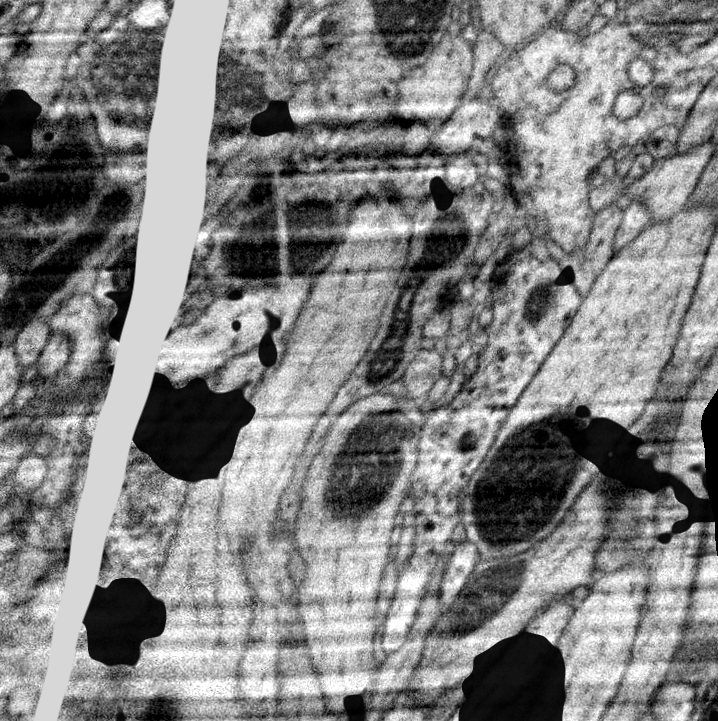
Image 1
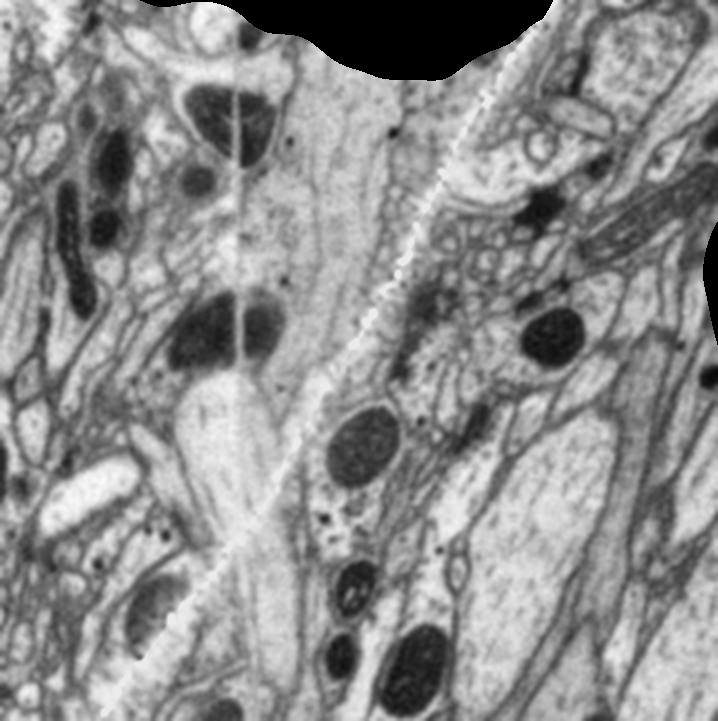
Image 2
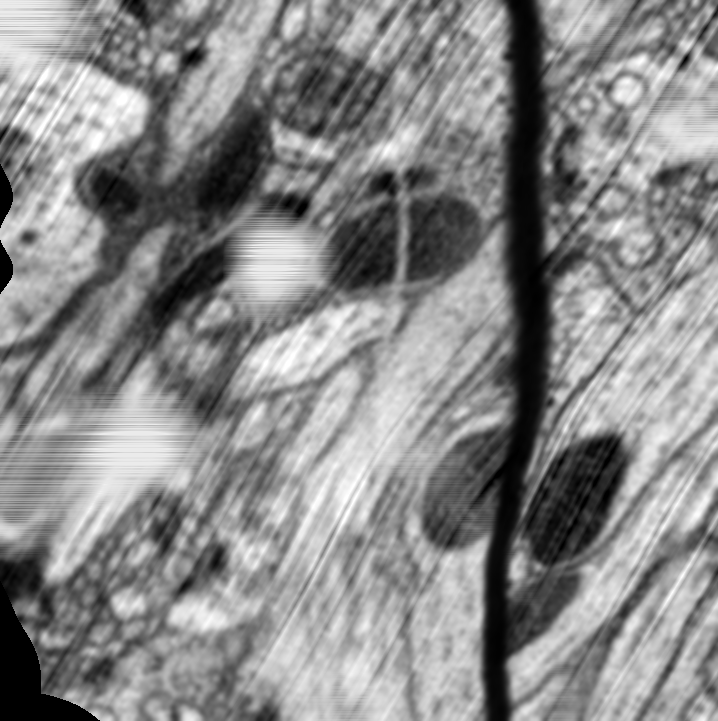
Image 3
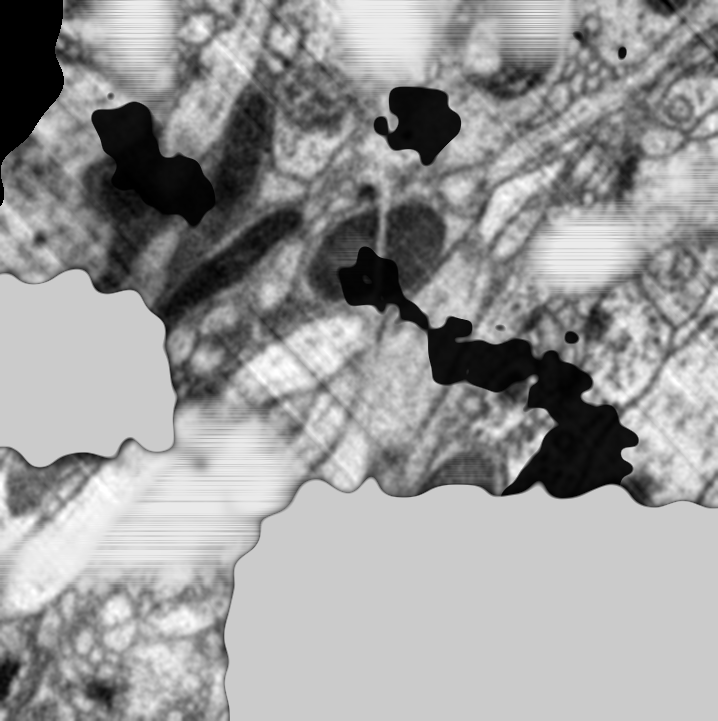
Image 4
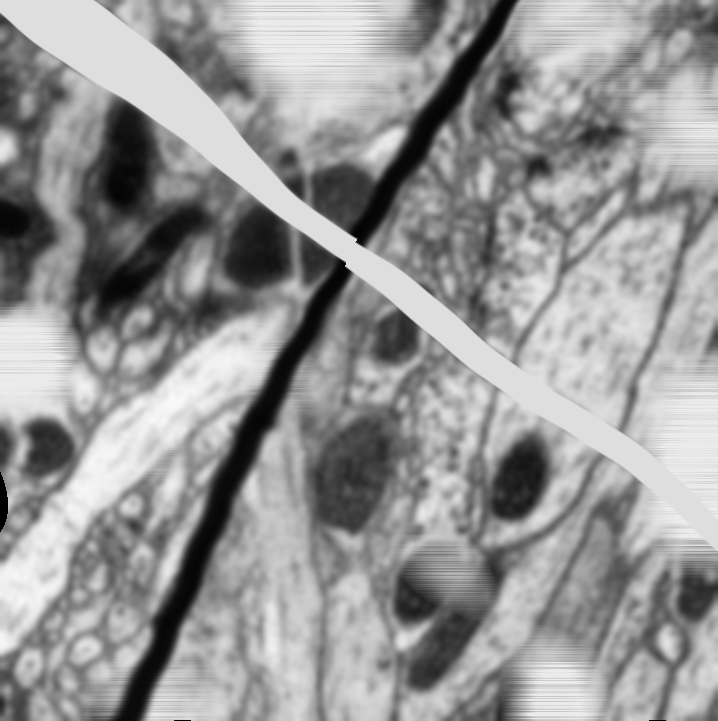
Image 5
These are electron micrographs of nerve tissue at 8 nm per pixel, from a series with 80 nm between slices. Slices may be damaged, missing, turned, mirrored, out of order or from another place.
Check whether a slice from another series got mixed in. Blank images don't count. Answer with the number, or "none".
none

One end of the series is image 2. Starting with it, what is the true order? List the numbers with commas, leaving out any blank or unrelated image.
2, 5, 4, 3, 1

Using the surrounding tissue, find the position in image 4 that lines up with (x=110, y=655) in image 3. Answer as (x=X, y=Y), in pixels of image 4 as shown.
(x=102, y=658)

